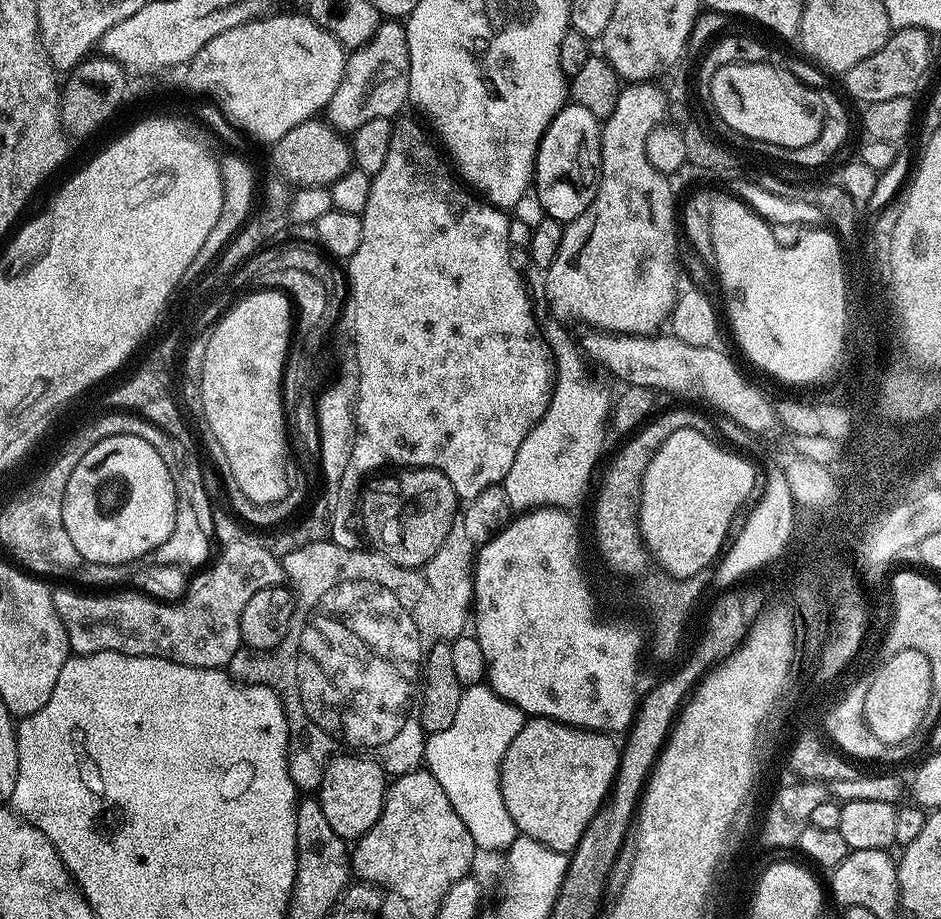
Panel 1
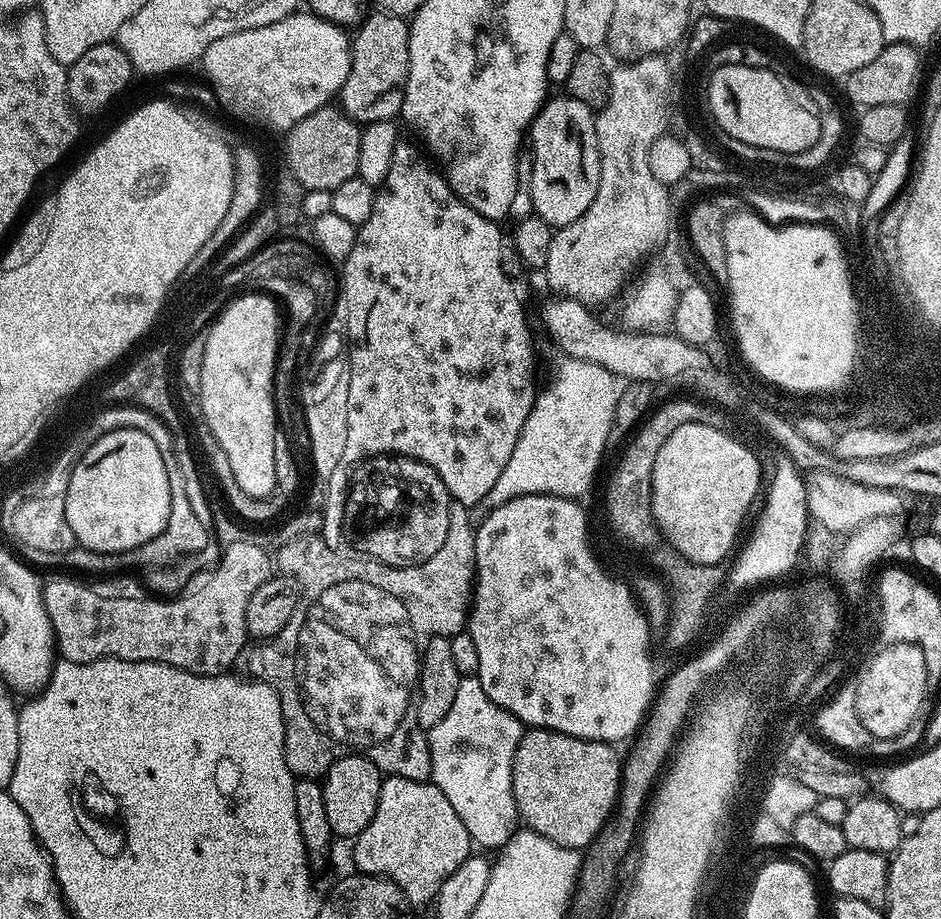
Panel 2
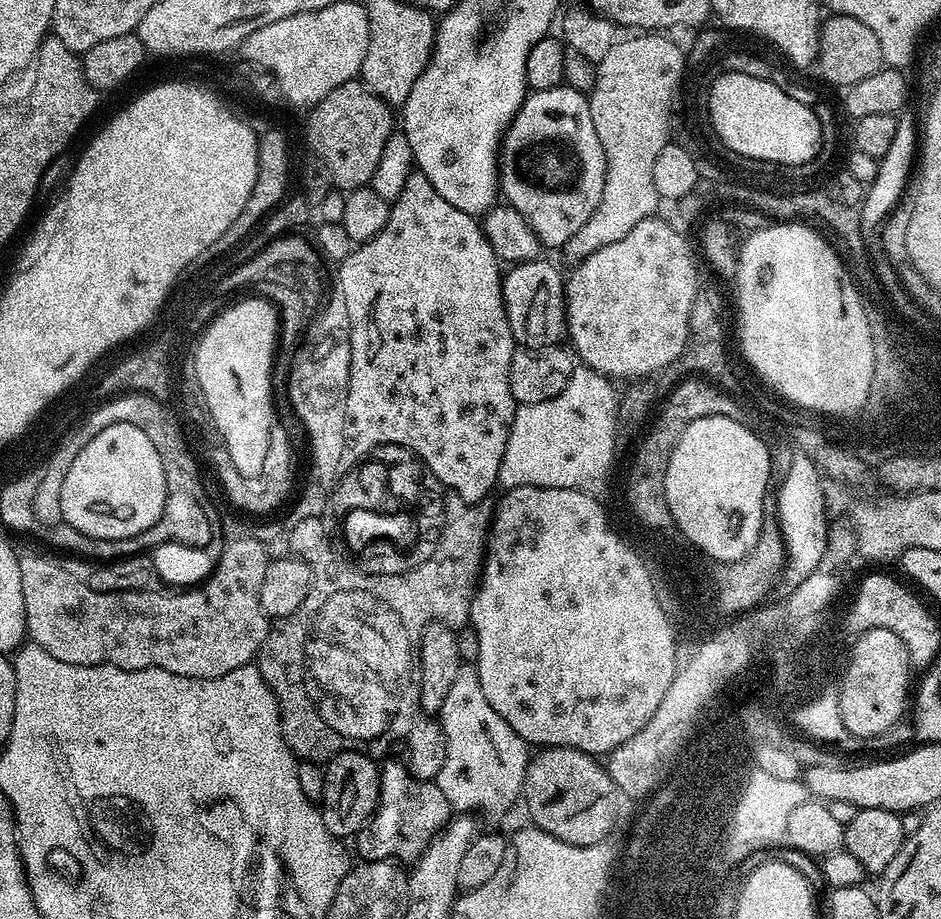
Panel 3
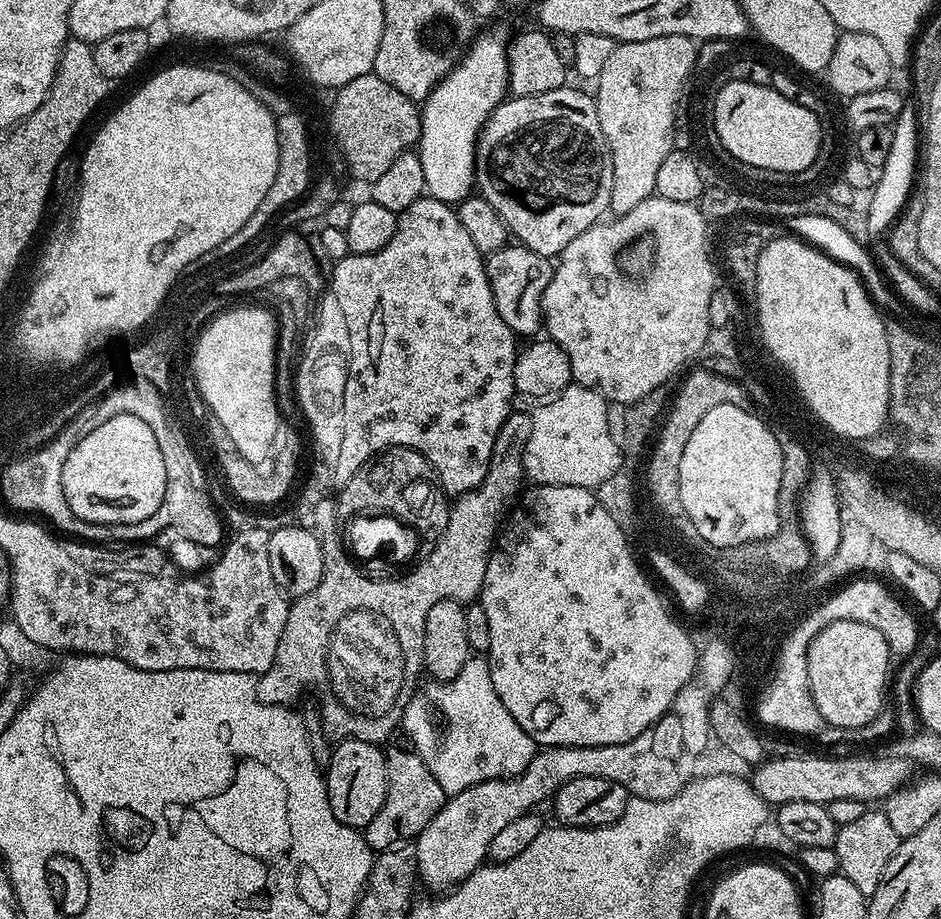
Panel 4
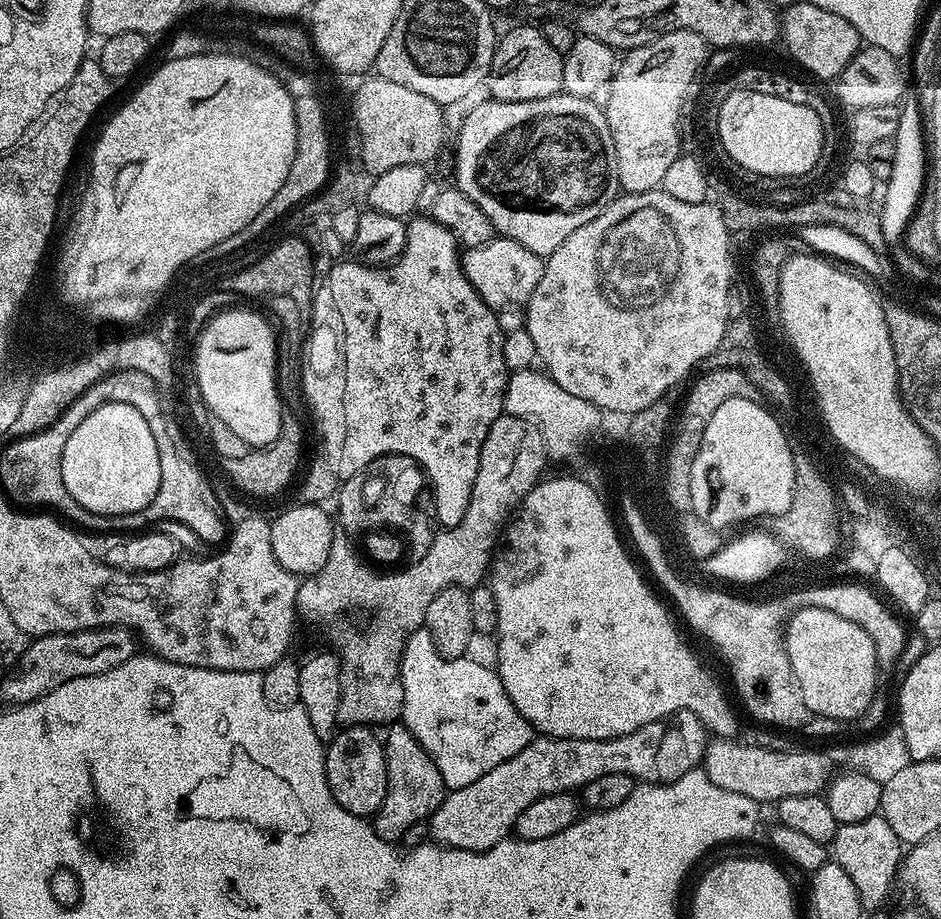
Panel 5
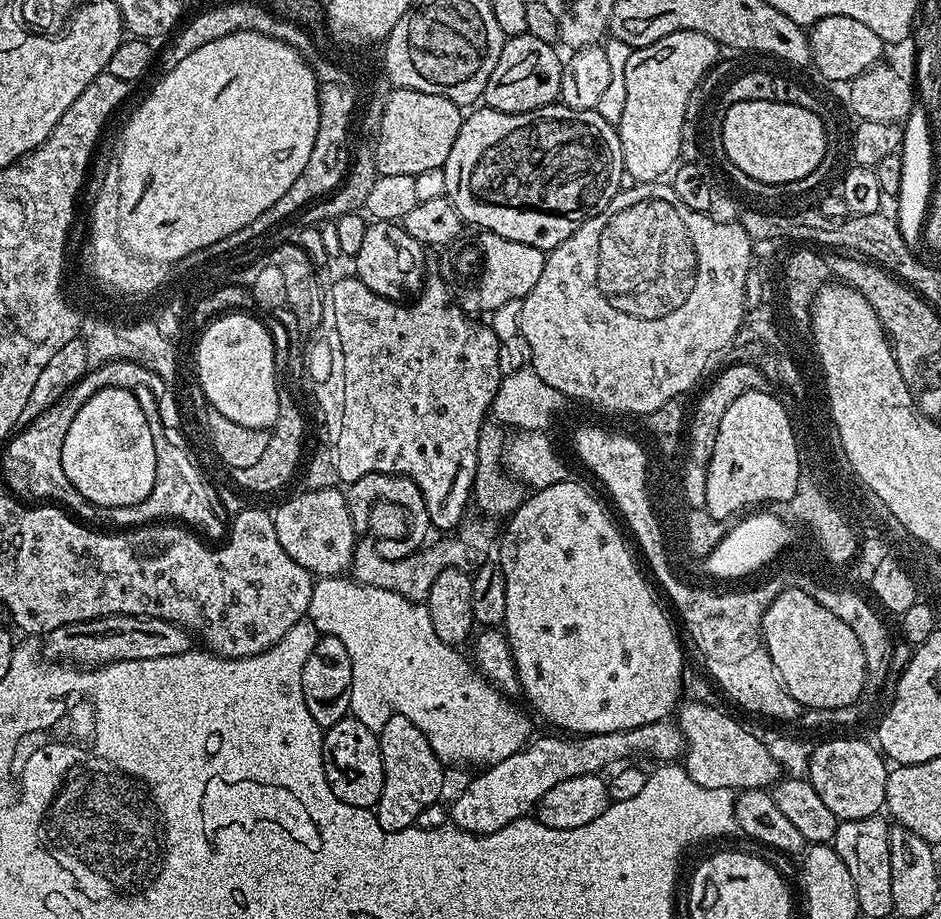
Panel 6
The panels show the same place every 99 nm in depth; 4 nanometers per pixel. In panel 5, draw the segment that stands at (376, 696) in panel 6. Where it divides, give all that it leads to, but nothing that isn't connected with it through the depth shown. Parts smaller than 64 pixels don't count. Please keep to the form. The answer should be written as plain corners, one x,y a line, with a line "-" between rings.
427,630
413,632
404,644
404,653
400,655
400,677
404,691
404,708
402,723
414,734
414,738
434,758
434,766
438,766
438,774
442,774
445,789
470,786
470,782
478,782
482,774
490,774
494,766
502,766
514,754
518,754
534,739
532,724
510,702
506,690
500,681
495,667
479,664
468,656
460,656
456,660
445,660
438,654
434,642

